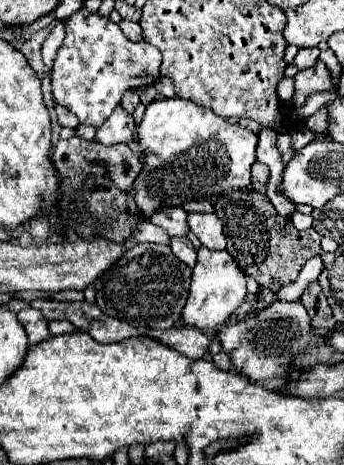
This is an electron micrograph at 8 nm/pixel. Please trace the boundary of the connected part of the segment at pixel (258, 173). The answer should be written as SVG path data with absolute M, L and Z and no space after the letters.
M254 162L252 164L252 182L256 186L264 186L264 184L268 184L268 178L270 178L268 166L262 164L262 162Z

